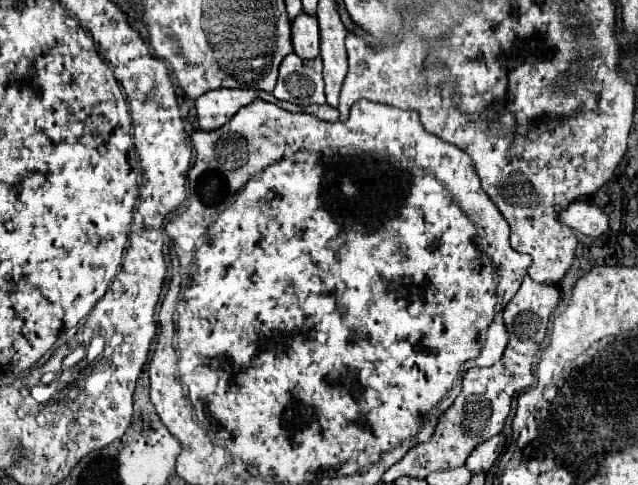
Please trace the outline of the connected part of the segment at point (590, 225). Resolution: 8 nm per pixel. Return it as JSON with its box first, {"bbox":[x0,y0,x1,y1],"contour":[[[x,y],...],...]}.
{"bbox":[558,202,608,236],"contour":[[[572,202],[558,214],[558,222],[586,236],[602,236],[608,230],[606,214],[590,202]]]}

